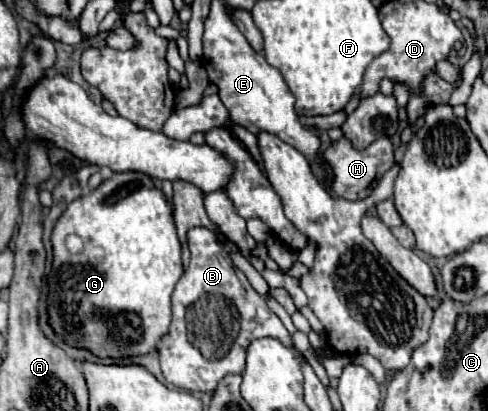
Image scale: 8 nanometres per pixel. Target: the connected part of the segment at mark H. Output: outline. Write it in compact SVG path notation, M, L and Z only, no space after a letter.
M343 135L341 139L333 141L331 147L327 151L323 151L323 161L329 163L329 167L333 169L333 181L331 181L331 191L341 197L341 199L349 199L349 201L357 201L369 195L369 191L377 185L377 181L383 177L383 173L387 169L393 167L393 145L387 137L379 137L377 141L373 141L369 147L365 149L357 149L353 147L353 143Z

